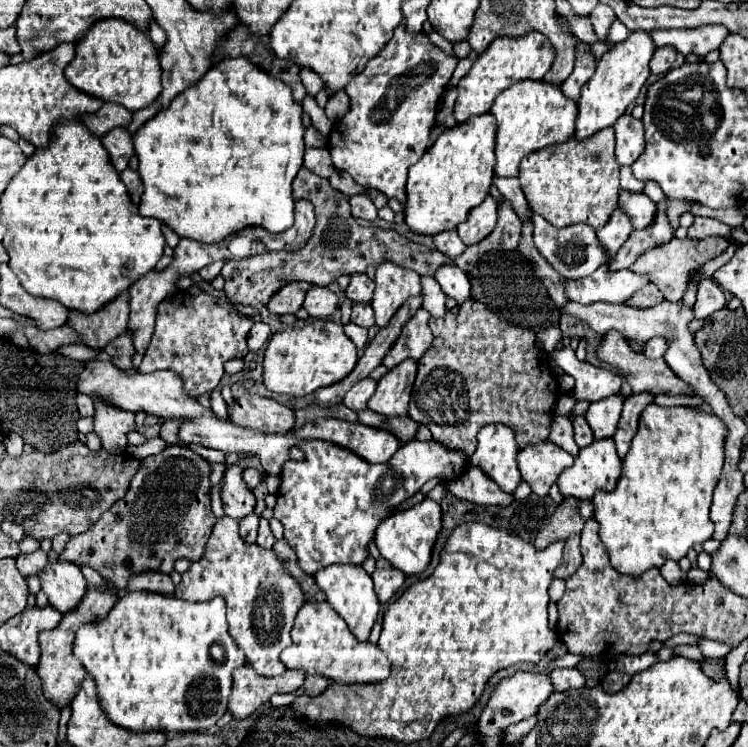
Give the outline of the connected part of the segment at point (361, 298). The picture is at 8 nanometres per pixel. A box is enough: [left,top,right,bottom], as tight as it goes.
[345,275,375,303]

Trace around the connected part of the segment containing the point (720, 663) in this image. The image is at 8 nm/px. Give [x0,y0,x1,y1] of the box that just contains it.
[701,659,725,681]

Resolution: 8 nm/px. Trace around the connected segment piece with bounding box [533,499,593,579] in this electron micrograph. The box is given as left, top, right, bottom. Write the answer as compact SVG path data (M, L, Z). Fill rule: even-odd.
M563 499L563 503L553 513L551 521L539 531L535 539L535 549L541 551L549 547L555 541L565 541L563 551L563 563L555 569L557 579L571 577L579 565L581 565L581 553L579 553L579 535L587 519L593 515L593 503L581 503L577 499Z

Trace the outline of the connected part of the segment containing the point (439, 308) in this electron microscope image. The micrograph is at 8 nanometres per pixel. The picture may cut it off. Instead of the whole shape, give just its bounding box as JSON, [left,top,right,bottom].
[421,277,445,317]

